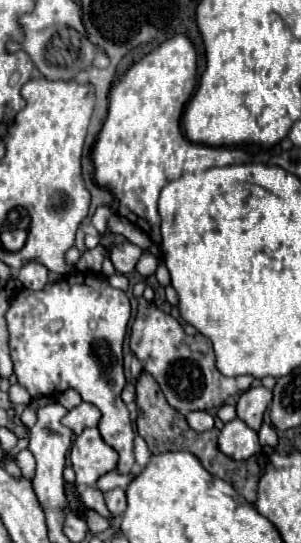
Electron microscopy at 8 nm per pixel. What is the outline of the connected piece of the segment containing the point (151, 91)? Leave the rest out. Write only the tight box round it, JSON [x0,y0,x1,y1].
[93,35,251,245]

